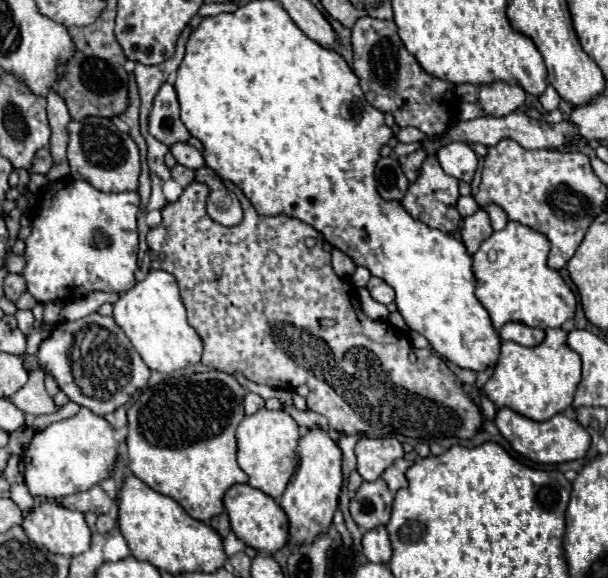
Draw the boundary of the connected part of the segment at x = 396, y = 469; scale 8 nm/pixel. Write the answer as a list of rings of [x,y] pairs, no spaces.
[[[402,458],[402,460],[396,460],[390,468],[386,468],[386,470],[384,470],[382,480],[386,480],[386,484],[388,484],[388,488],[390,488],[392,492],[396,492],[396,490],[400,490],[400,488],[406,488],[406,486],[408,486],[406,470],[410,468],[410,464],[412,464],[410,460]]]

